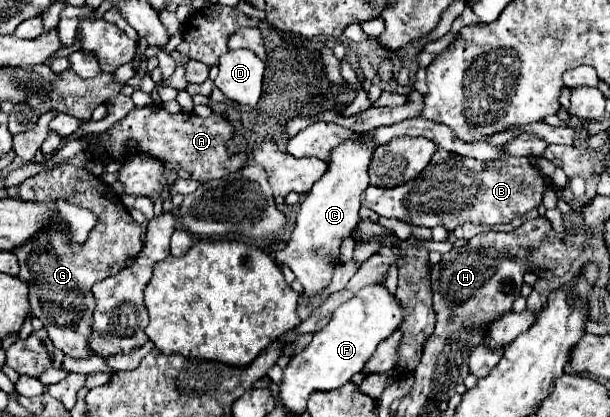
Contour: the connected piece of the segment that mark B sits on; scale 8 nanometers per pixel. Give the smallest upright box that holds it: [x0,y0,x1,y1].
[362,149,544,231]

